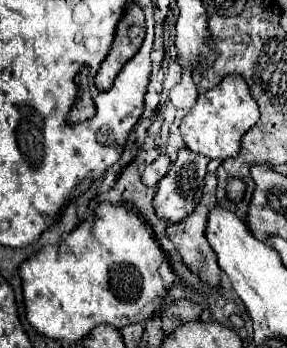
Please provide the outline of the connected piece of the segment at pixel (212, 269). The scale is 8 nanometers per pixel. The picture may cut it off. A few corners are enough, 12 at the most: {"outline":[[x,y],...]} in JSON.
{"outline":[[215,173],[205,175],[199,207],[167,227],[181,261],[217,289],[221,269],[205,239],[215,207]]}

